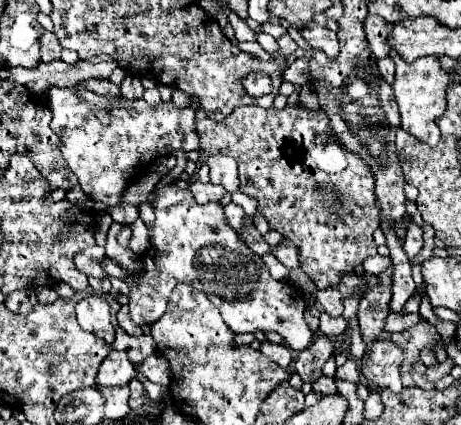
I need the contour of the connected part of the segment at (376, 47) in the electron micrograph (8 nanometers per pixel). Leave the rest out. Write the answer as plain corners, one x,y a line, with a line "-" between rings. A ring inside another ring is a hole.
367,16
365,32
367,32
367,40
375,58
385,58
391,50
391,46
387,44
387,38
391,36
391,24
387,24
379,16

